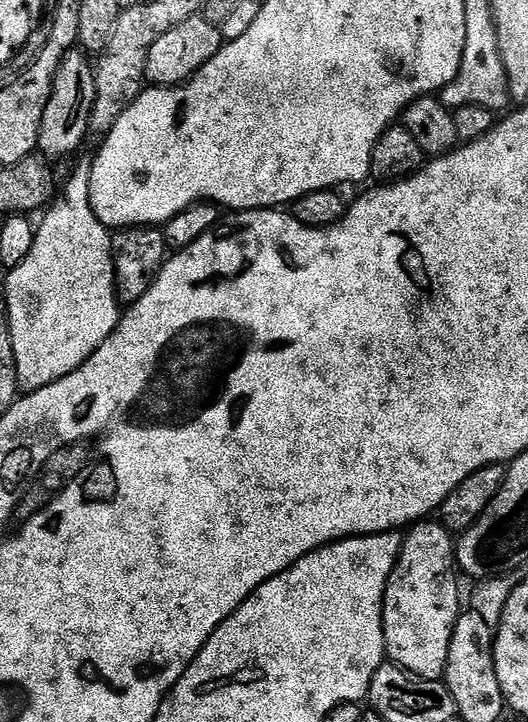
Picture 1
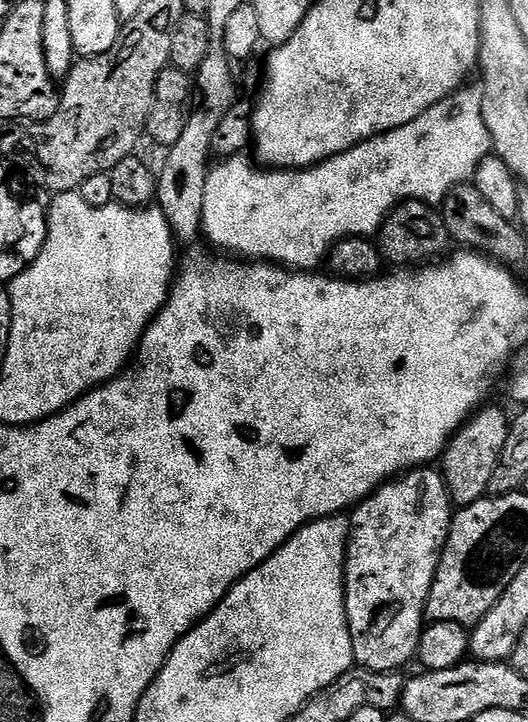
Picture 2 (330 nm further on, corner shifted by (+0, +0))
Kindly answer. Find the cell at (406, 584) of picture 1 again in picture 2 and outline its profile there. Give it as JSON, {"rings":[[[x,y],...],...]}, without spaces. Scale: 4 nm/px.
{"rings":[[[425,466],[414,468],[411,472],[405,472],[383,484],[380,488],[361,500],[350,512],[350,527],[348,530],[348,553],[344,559],[344,597],[346,598],[346,614],[348,615],[348,625],[350,626],[350,638],[352,639],[352,649],[354,650],[354,661],[359,667],[367,668],[369,672],[400,672],[404,670],[411,660],[417,659],[420,651],[420,633],[426,627],[426,609],[430,590],[434,586],[436,571],[440,565],[440,556],[444,553],[444,547],[448,541],[448,532],[452,528],[452,517],[454,515],[454,505],[448,497],[448,487],[443,475],[439,471],[435,472],[435,467]]]}

